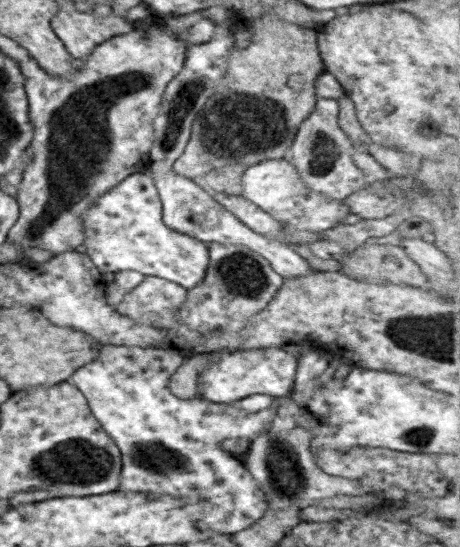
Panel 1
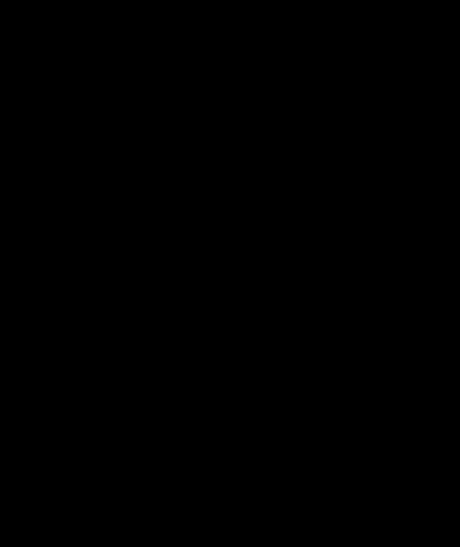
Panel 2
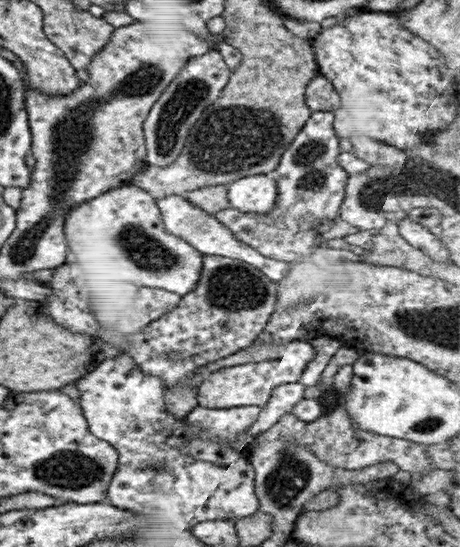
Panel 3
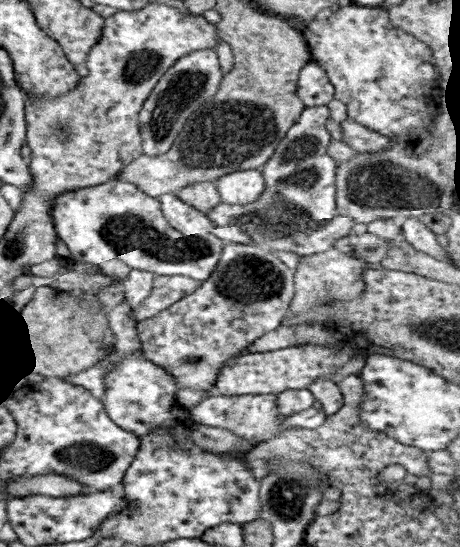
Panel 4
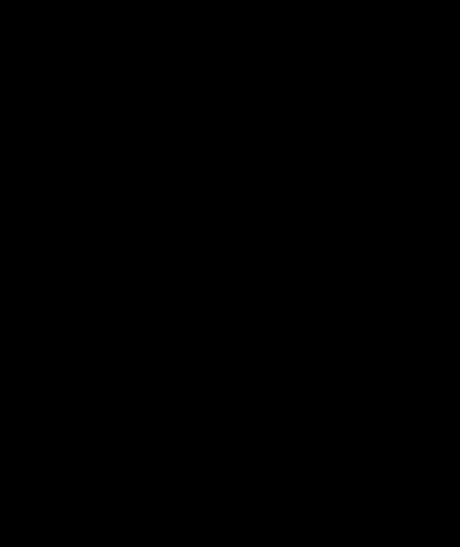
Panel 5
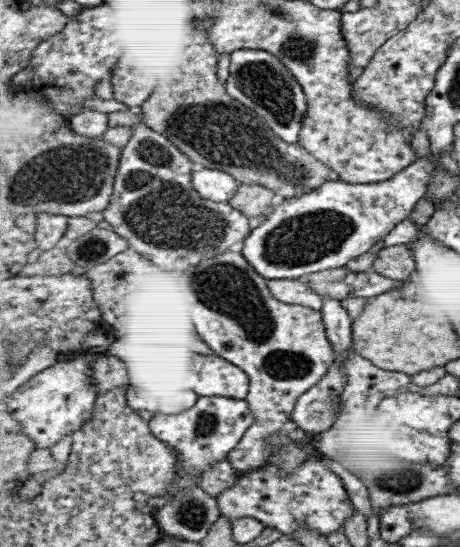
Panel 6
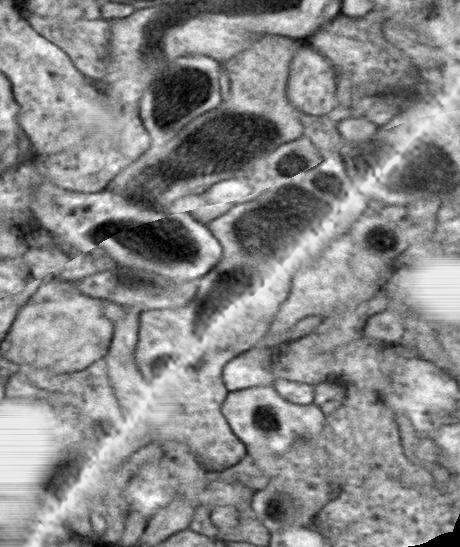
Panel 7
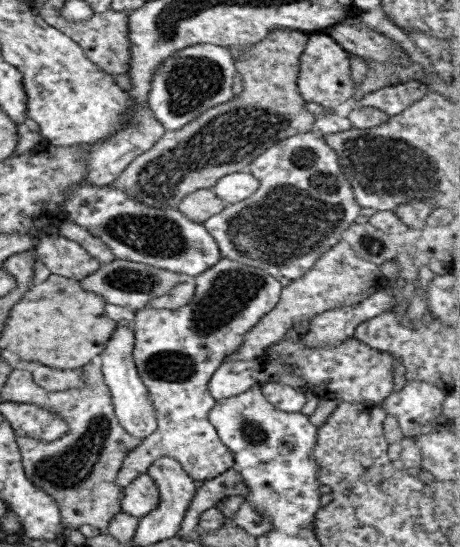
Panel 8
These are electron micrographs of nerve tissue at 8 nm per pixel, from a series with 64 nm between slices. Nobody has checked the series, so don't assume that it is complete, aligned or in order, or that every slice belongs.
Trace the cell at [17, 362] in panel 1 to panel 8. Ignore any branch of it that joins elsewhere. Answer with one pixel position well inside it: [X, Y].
[58, 323]

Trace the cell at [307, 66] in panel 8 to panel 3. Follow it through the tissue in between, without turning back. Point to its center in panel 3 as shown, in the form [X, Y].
[321, 96]

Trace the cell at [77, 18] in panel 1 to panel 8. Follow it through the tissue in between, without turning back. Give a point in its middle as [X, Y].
[105, 38]

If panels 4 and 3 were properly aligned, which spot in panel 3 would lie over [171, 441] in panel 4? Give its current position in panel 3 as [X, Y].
[154, 453]

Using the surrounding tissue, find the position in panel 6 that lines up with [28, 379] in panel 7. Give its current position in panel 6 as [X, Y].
[435, 377]

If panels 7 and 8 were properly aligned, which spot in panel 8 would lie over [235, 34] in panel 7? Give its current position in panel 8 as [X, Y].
[248, 26]

